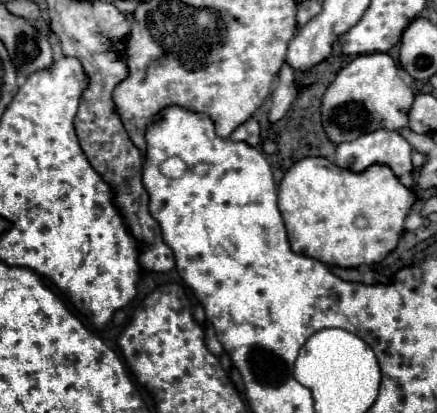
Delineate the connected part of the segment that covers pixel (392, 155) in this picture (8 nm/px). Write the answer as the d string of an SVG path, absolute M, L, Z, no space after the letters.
M374 130L336 146L336 164L352 172L364 172L372 164L384 164L400 178L412 172L410 156L410 144L392 130Z

